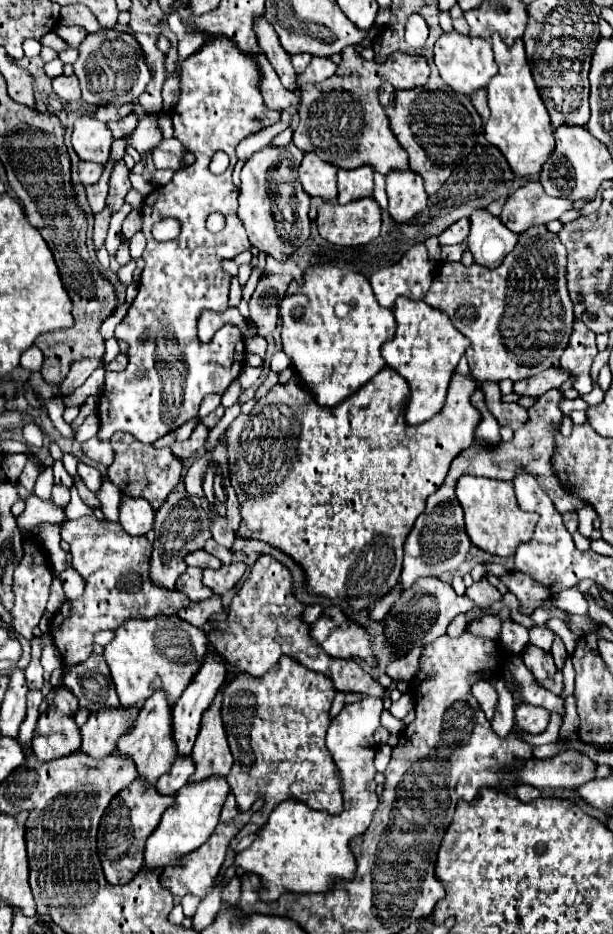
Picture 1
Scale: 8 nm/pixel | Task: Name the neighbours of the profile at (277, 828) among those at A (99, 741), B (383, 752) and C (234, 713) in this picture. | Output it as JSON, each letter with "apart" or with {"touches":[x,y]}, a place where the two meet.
{"A":"apart","B":{"touches":[373,759]},"C":{"touches":[304,802]}}

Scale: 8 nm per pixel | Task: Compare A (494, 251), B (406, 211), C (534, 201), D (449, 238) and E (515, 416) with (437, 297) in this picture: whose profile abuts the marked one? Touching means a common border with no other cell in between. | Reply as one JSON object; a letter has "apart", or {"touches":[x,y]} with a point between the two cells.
{"A":{"touches":[503,259]},"B":"apart","C":{"touches":[532,226]},"D":"apart","E":{"touches":[490,381]}}

